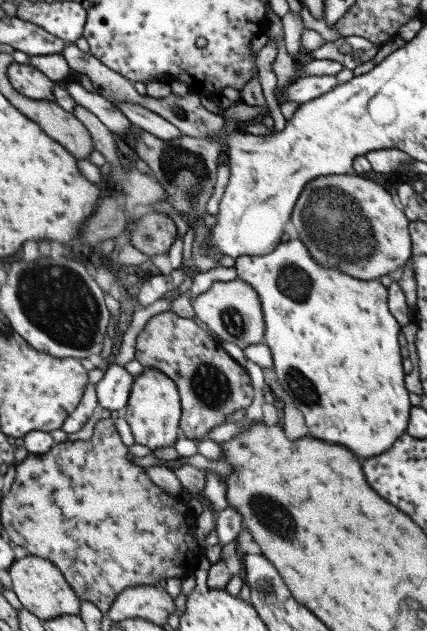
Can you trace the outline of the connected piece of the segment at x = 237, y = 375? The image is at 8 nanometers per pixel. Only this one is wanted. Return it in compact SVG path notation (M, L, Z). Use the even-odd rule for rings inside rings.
M165 311L159 315L153 315L145 327L139 331L139 335L135 337L135 359L145 367L145 369L153 369L159 371L163 375L167 375L169 379L173 379L173 383L177 385L179 391L179 399L181 399L181 419L179 419L179 437L183 439L191 439L195 443L203 441L205 437L209 437L209 433L217 427L221 427L225 423L225 419L229 415L233 415L235 411L241 409L241 413L253 403L253 381L249 377L249 373L245 371L245 367L241 367L237 361L233 361L221 347L217 341L213 341L205 327L199 325L193 319L183 319L177 317L173 311Z

